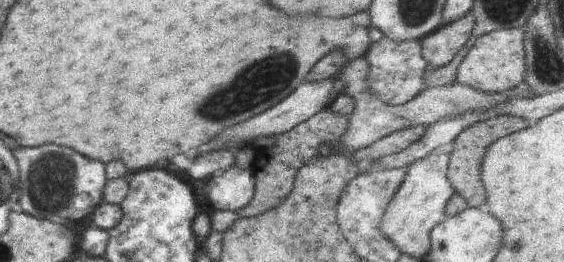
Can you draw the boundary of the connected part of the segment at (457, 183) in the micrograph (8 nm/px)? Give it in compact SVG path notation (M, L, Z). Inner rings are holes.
M497 115L466 127L454 138L454 149L449 154L446 175L454 192L459 193L467 201L468 206L479 206L485 202L485 188L481 186L480 170L488 146L497 139L516 133L528 126L528 122L519 117Z

